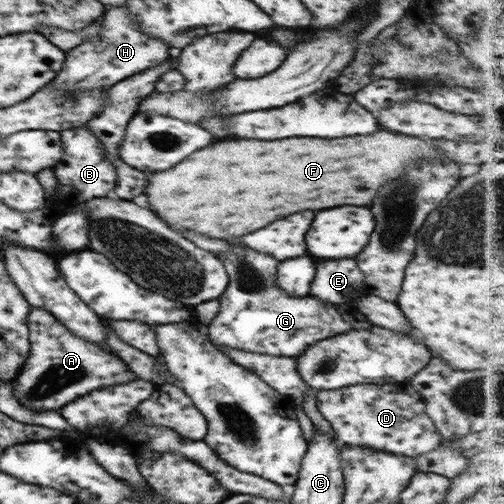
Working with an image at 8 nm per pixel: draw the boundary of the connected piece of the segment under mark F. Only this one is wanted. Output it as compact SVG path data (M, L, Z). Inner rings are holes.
M378 130L370 136L360 138L284 138L284 142L260 142L260 140L226 140L196 150L178 166L172 166L166 172L154 172L148 176L146 198L152 210L162 218L170 228L190 230L210 238L230 240L234 236L256 232L270 222L294 214L296 210L324 210L344 204L370 204L376 190L388 180L400 178L404 164L416 158L438 158L446 160L436 152L434 144L428 144L420 138L392 134Z

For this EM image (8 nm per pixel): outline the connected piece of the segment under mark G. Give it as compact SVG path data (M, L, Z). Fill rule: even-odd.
M236 240L234 248L240 252L223 252L218 258L223 262L229 276L228 288L217 299L219 312L207 326L207 334L214 347L228 347L258 354L290 356L300 354L318 340L336 336L350 330L366 330L372 324L362 315L354 302L326 304L316 298L290 298L278 289L276 273L278 262L256 250L242 250Z

